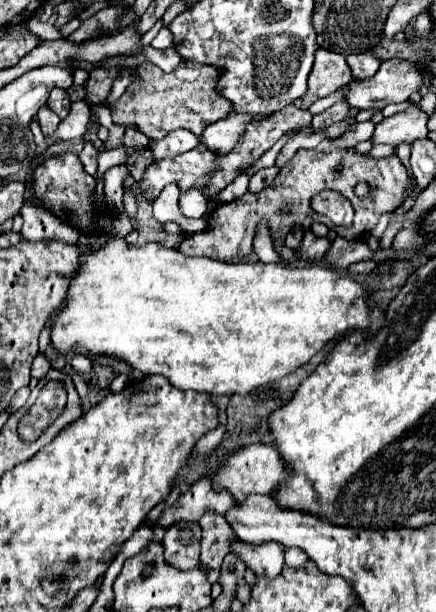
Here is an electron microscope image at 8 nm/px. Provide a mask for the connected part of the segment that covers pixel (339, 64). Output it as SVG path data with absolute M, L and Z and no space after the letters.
M317 49L315 51L315 63L309 73L309 87L305 97L295 107L309 109L311 103L315 103L321 97L327 97L329 93L335 93L341 83L349 83L353 77L349 75L349 65L343 55L337 55L333 51Z

